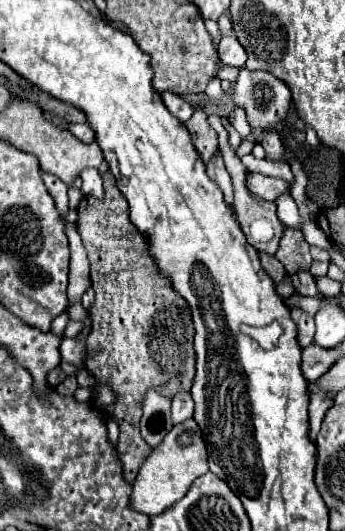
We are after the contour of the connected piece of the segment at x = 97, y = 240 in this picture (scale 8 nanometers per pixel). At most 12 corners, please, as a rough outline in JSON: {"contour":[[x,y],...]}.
{"contour":[[110,172],[78,234],[96,302],[88,372],[118,404],[132,482],[148,388],[190,390],[192,314]]}

